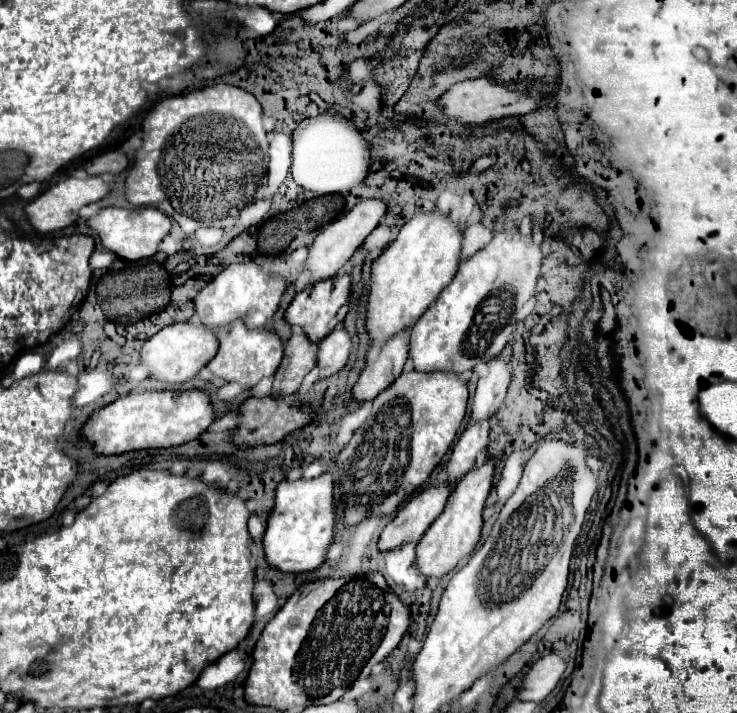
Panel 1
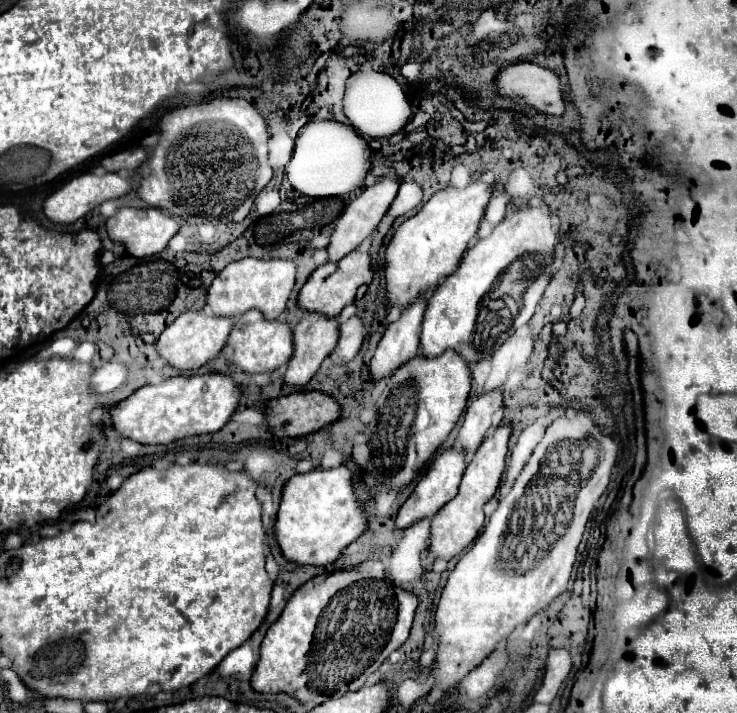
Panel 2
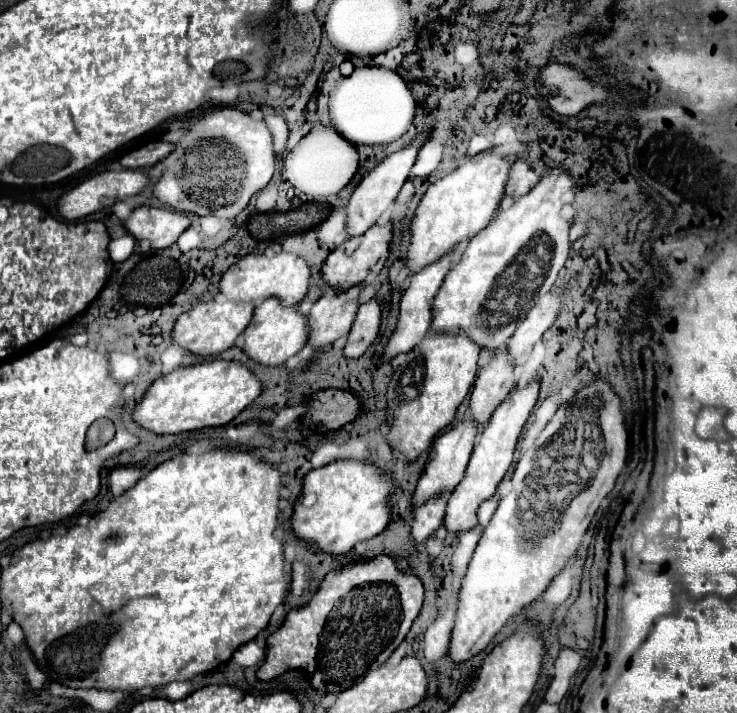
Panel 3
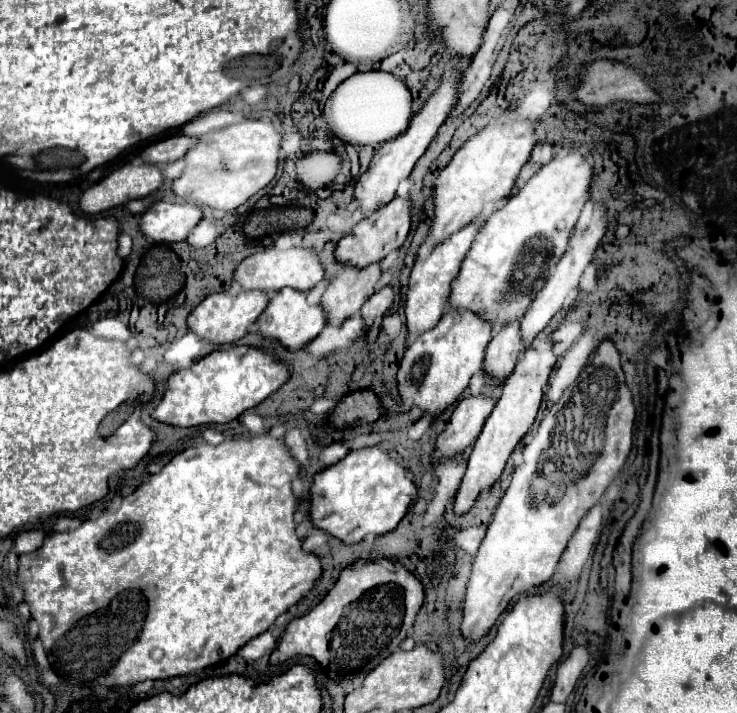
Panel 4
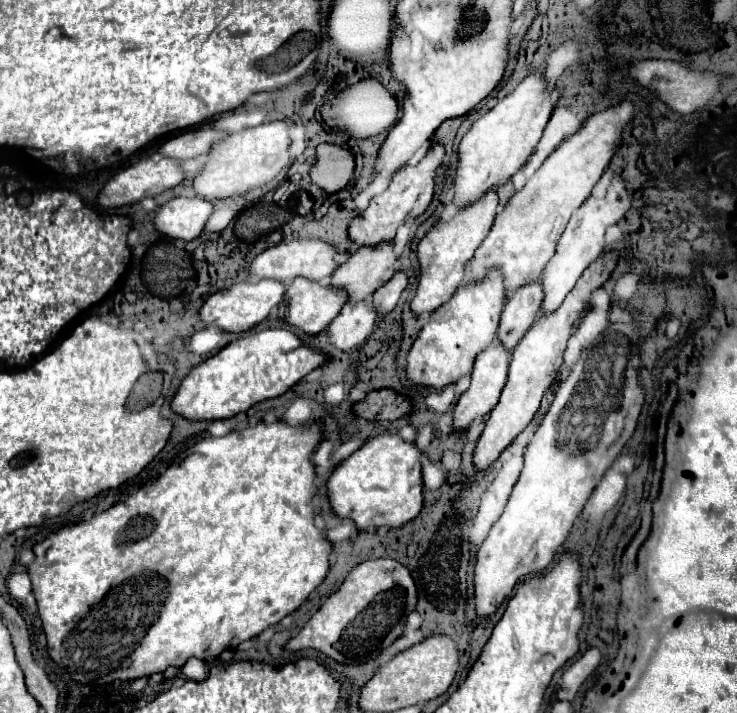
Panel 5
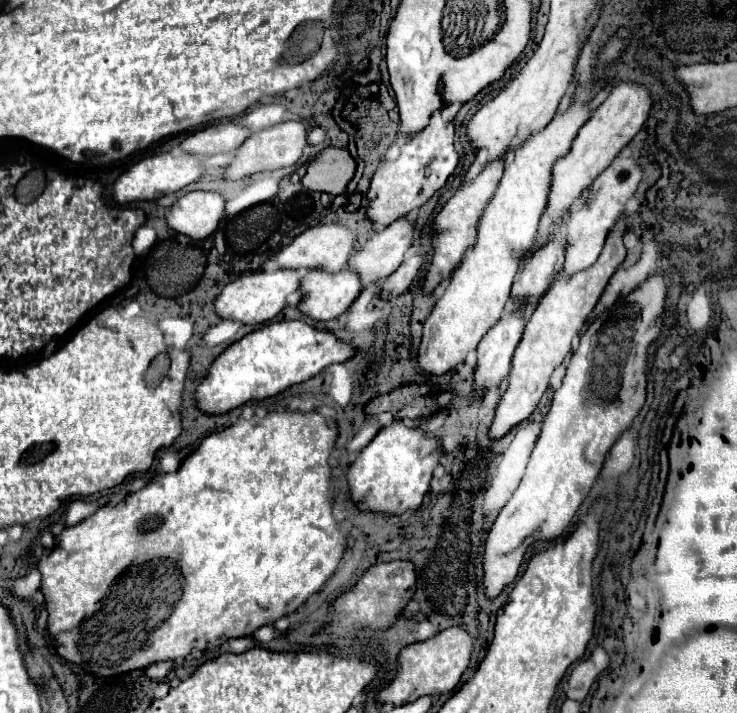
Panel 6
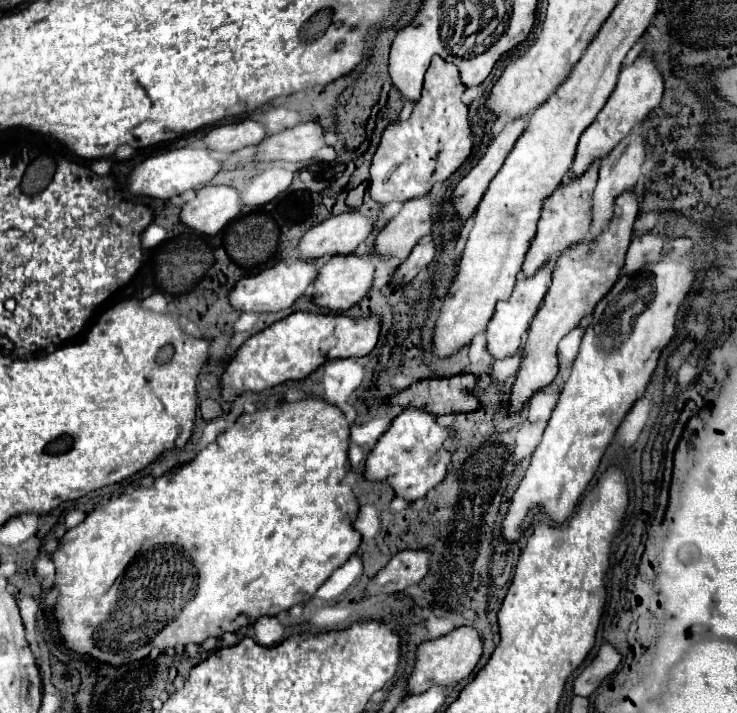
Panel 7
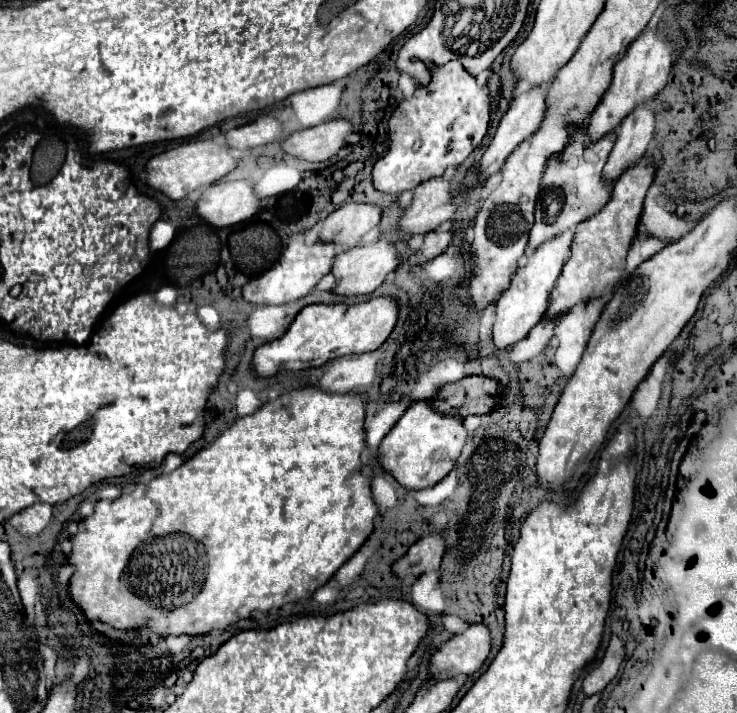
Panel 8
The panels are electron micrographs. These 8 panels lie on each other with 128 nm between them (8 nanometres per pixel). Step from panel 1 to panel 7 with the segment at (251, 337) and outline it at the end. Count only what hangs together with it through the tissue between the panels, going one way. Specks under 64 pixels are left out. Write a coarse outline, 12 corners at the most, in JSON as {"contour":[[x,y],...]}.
{"contour":[[332,256],[320,264],[312,302],[348,310],[368,294],[368,256]]}

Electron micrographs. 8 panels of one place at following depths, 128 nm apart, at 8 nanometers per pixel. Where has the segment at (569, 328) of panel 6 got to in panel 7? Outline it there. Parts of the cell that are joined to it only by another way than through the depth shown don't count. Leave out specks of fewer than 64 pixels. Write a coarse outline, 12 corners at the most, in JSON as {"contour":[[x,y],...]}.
{"contour":[[638,196],[568,248],[522,346],[508,414],[558,374],[558,342],[620,278]]}

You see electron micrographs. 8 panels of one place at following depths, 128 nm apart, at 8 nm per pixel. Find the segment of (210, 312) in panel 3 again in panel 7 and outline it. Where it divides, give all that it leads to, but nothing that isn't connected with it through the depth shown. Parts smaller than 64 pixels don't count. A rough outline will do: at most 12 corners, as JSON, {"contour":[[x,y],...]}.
{"contour":[[280,262],[228,294],[238,312],[280,312],[314,282],[318,266]]}

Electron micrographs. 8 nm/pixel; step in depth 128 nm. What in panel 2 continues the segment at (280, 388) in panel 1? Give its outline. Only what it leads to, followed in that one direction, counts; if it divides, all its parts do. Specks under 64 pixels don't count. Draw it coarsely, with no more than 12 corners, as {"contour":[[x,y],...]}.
{"contour":[[308,314],[294,328],[284,384],[304,386],[338,338],[338,320]]}

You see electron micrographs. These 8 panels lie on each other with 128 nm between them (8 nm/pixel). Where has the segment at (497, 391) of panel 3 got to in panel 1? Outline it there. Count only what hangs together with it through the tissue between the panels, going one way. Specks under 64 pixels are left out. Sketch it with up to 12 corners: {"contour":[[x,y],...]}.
{"contour":[[490,422],[470,424],[456,442],[444,480],[456,484],[488,446]]}

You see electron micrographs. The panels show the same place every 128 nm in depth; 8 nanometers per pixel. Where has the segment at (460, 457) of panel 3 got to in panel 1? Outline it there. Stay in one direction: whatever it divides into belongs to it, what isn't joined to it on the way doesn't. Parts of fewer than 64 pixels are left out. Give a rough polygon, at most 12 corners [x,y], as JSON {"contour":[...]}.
{"contour":[[442,480],[410,498],[380,534],[378,550],[418,542],[444,510]]}

